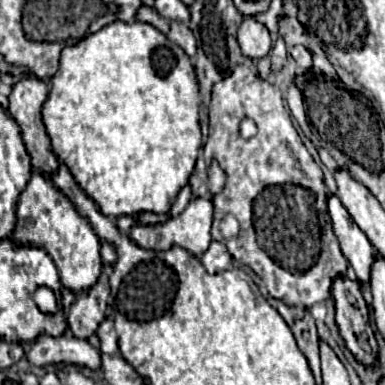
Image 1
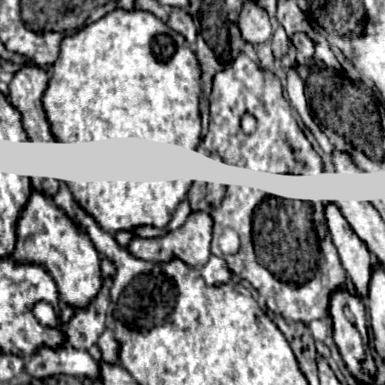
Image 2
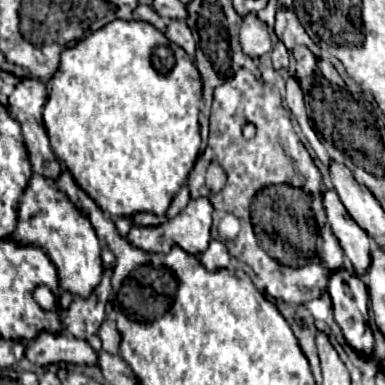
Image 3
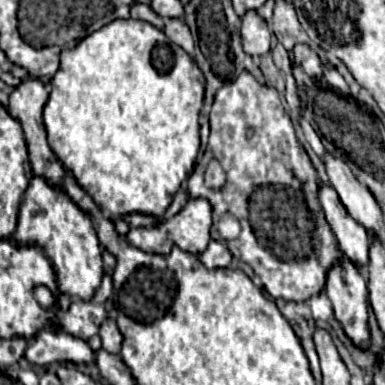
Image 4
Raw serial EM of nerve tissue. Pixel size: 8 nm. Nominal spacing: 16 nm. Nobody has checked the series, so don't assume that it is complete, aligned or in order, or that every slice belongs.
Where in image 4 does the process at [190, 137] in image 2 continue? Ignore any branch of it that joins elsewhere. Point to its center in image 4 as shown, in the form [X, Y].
[123, 115]

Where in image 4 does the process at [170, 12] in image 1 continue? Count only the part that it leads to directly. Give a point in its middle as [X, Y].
[166, 4]

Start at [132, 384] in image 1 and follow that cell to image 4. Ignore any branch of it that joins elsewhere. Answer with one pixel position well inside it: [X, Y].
[118, 374]

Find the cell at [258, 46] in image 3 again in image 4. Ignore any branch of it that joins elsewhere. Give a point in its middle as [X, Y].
[256, 35]

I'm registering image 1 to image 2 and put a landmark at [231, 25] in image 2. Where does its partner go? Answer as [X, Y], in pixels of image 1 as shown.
[231, 39]

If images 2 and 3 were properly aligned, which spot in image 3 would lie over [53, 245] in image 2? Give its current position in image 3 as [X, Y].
[53, 227]

